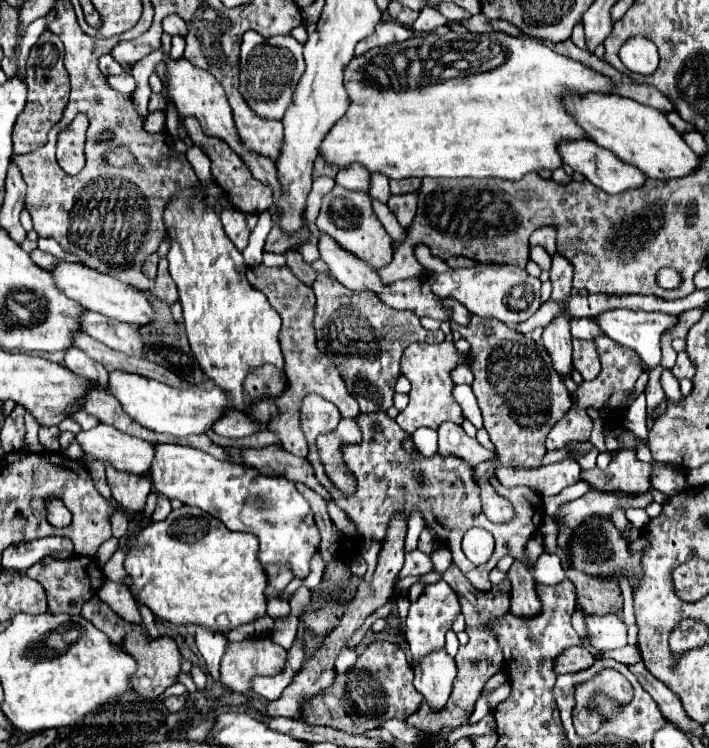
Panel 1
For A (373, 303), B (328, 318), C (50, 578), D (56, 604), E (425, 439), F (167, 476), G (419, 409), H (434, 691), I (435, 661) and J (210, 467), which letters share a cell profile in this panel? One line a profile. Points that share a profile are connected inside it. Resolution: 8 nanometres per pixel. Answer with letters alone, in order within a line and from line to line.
A B
C D
E
F J
G
H I

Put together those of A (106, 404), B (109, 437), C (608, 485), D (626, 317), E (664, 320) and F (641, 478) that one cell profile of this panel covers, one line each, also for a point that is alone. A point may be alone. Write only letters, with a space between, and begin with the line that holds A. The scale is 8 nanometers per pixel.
A
B
C F
D E

